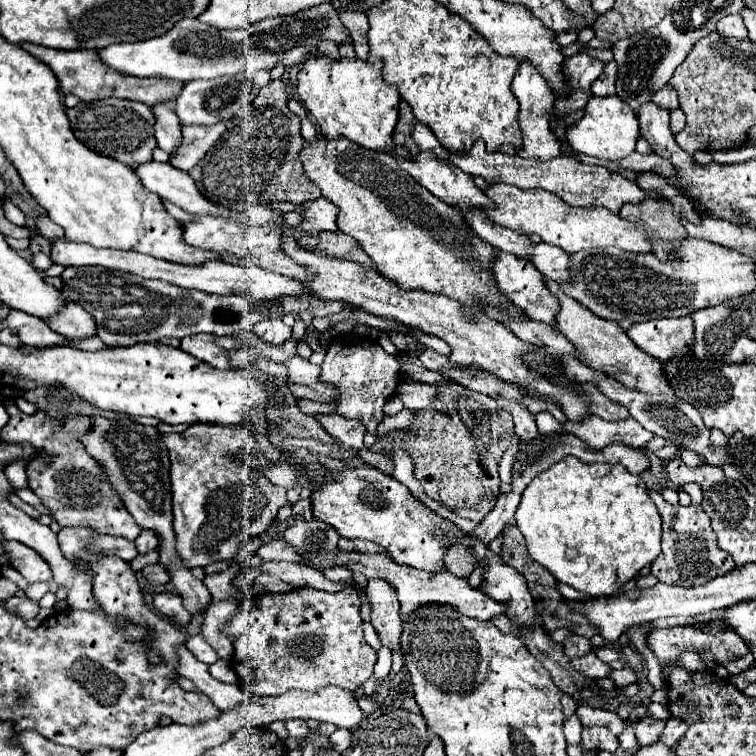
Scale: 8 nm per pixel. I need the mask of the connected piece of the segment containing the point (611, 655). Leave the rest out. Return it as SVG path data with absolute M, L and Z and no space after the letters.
M611 644L597 648L597 650L595 650L595 654L597 654L597 658L599 658L599 660L603 660L605 664L609 664L609 662L613 662L613 660L619 660L619 658L621 658L621 652L619 652L615 646L611 646Z

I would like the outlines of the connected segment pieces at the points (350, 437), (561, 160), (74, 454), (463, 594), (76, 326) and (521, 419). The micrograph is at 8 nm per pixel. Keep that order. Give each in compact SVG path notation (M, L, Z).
M315 414L315 418L321 420L323 428L343 446L351 446L355 450L363 448L363 436L367 430L357 420L347 420L339 414Z
M415 120L415 124L413 124L413 142L417 144L419 150L429 150L437 158L459 166L465 174L481 176L483 180L487 180L487 184L505 182L505 184L513 184L517 188L543 188L543 190L549 190L549 192L557 194L569 206L607 208L609 212L617 214L623 204L627 204L627 202L639 204L649 196L633 180L623 178L619 172L611 172L609 168L595 166L595 164L583 164L583 162L579 162L571 156L559 156L559 158L549 160L549 162L527 160L527 158L509 156L509 154L503 154L503 152L487 152L485 142L481 142L481 140L477 140L473 144L473 148L467 150L467 152L451 152L451 150L443 148L437 142L435 134L429 130L429 126L425 126L419 120Z
M9 400L9 422L1 432L1 440L9 444L31 444L37 456L27 464L27 484L39 496L45 508L49 508L55 522L61 526L91 526L101 530L101 534L121 536L135 540L141 528L125 510L121 498L113 490L111 482L105 478L99 462L81 446L81 436L89 434L91 418L69 416L69 418L49 418L43 412L33 416L23 414L13 400Z
M339 550L339 554L337 554L337 564L347 566L351 572L361 572L367 578L385 578L397 590L397 598L401 602L403 616L425 604L449 604L449 606L455 606L465 616L475 618L475 620L495 620L499 614L507 612L505 604L491 600L485 592L471 588L465 578L455 578L449 572L429 574L429 572L421 572L417 568L399 566L397 562L393 562L391 558L385 558L385 556L363 556L363 554L351 554L351 552L343 552L343 550Z
M65 300L65 310L61 310L57 318L45 318L45 324L67 338L87 338L95 334L93 318L71 300Z
M499 396L493 399L513 416L513 424L515 424L515 434L521 440L533 440L539 436L537 426L535 426L535 418L533 414L527 412L527 408L523 408L517 401L505 399Z

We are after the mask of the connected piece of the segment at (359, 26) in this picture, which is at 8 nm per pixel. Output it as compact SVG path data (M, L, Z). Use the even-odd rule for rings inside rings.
M339 12L339 20L343 22L343 26L349 30L349 36L353 38L353 46L355 46L355 54L357 58L365 60L369 54L369 46L367 46L367 30L369 30L369 22L365 12Z

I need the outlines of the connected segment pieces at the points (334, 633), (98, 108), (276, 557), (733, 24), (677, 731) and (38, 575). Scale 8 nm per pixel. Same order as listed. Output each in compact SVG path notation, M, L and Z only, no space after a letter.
M351 586L335 594L315 588L295 588L287 594L261 594L245 600L233 620L223 626L223 632L233 638L235 652L231 658L231 668L239 676L239 686L257 696L277 696L289 690L315 692L329 684L351 692L357 690L361 684L365 684L365 680L371 678L377 662L377 652L363 638L359 606L359 594Z
M121 100L119 108L109 104L77 104L75 108L67 108L67 116L71 120L71 130L75 132L77 140L81 140L89 150L115 158L127 166L151 162L151 152L157 146L153 136L153 112L143 102Z
M271 540L269 544L261 546L259 548L259 558L263 562L268 561L288 561L288 562L298 562L299 554L293 549L293 546L283 542L283 540Z
M729 14L717 22L717 32L721 36L733 36L733 38L747 38L745 34L745 24L739 14Z
M669 718L665 730L663 730L661 738L659 738L659 742L665 744L665 746L669 746L669 748L673 748L673 744L677 742L677 738L681 738L685 734L685 730L687 730L687 724L683 720Z
M3 542L5 552L11 556L11 564L27 578L27 582L43 582L51 580L53 572L49 570L49 564L29 546L21 542Z

